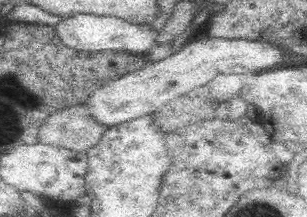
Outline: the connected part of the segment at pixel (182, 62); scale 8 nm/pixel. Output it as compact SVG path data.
M226 37L209 38L207 41L195 40L185 43L180 51L153 62L153 65L147 64L147 69L143 67L139 69L131 69L119 77L113 77L103 81L99 86L94 86L92 93L88 94L83 103L79 103L81 107L86 107L89 116L93 118L98 125L120 125L121 123L131 121L137 117L153 117L155 124L165 134L175 129L171 127L182 127L193 121L205 121L205 119L213 119L219 104L211 99L211 93L208 90L209 80L217 73L249 73L251 71L261 71L261 69L269 69L275 65L287 64L291 59L287 59L291 55L285 54L282 49L273 44L262 41L249 41L248 39L227 39Z

